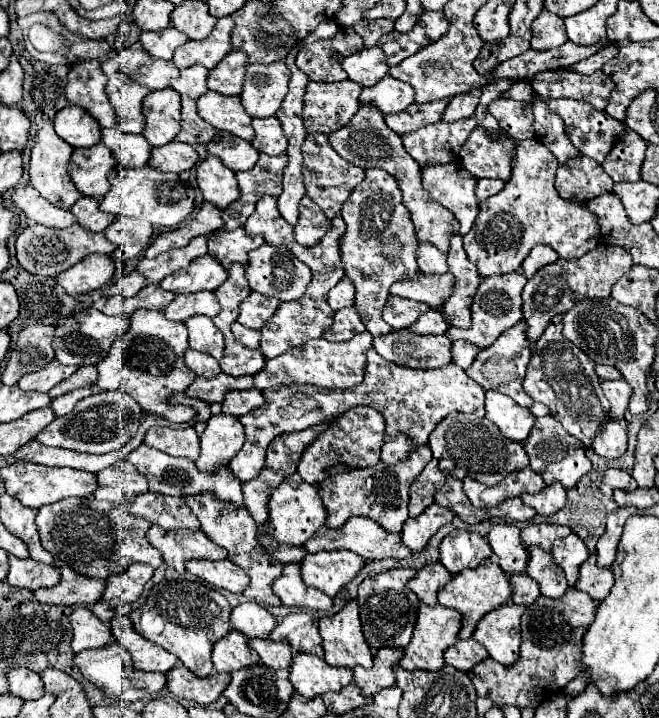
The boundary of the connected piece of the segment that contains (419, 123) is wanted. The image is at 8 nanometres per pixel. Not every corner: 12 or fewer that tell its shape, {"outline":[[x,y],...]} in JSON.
{"outline":[[448,99],[412,103],[384,115],[398,135],[440,121]]}

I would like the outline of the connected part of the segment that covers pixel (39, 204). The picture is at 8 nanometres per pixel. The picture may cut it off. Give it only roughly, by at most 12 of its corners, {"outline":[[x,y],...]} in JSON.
{"outline":[[30,185],[12,201],[32,223],[66,229],[70,209],[52,205]]}

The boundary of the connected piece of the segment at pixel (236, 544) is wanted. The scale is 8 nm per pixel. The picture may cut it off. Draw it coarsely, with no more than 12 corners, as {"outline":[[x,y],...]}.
{"outline":[[212,493],[186,495],[202,531],[248,573],[248,599],[280,605],[282,565],[256,541],[244,507]]}

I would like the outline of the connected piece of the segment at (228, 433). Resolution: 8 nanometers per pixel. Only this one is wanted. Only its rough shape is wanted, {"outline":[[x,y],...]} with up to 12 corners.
{"outline":[[212,415],[198,471],[214,473],[244,445],[236,415]]}

